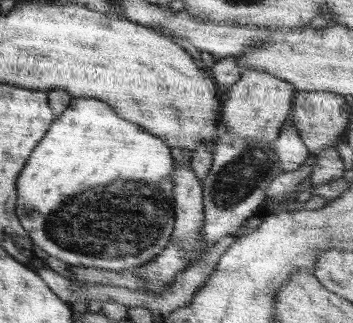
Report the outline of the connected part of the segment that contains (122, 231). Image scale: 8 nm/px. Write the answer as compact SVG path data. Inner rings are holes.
M73 96L69 107L53 120L51 129L39 141L39 145L31 153L27 165L23 167L23 171L21 171L19 179L17 179L17 195L19 195L17 197L17 217L19 217L21 225L25 227L25 231L29 233L29 237L33 239L35 245L39 245L43 251L47 251L49 256L57 257L57 259L61 259L67 264L96 267L111 271L131 270L140 267L144 263L155 259L167 247L167 243L169 243L174 231L176 213L173 197L173 179L171 179L174 162L171 156L171 148L164 141L161 141L156 135L151 135L141 125L123 119L108 103L90 97L78 98ZM79 217L85 217L85 227L79 221Z

